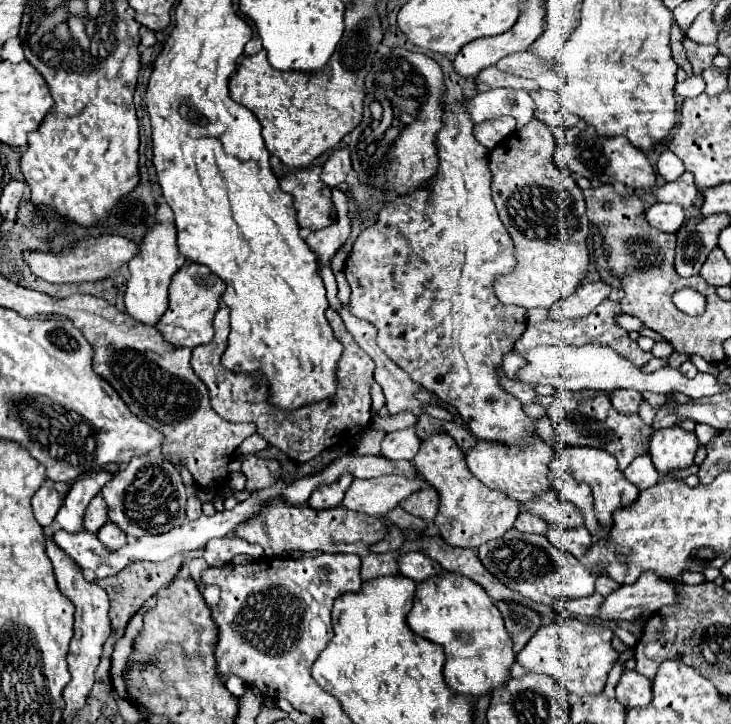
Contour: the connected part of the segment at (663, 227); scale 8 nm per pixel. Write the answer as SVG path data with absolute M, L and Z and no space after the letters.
M656 203L646 211L648 223L660 231L676 233L684 223L684 207L678 207L676 203Z

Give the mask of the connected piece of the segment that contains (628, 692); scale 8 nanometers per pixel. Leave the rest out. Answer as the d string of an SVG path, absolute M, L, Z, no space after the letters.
M624 669L616 683L616 699L626 707L646 707L652 701L652 681L636 671Z

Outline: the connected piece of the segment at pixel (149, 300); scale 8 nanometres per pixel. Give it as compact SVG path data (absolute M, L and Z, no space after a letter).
M158 223L156 227L152 227L144 235L138 251L140 253L128 261L130 279L128 279L128 289L126 289L126 295L124 295L124 305L126 305L126 313L132 315L134 319L138 319L140 323L156 325L158 319L168 309L170 279L186 263L186 257L176 247L176 227L174 227L174 223Z

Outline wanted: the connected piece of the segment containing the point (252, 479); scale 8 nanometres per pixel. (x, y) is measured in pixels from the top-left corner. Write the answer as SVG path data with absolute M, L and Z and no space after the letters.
M248 453L242 459L242 473L248 479L246 491L258 491L274 485L278 471L280 463L274 459L260 459L256 453Z

